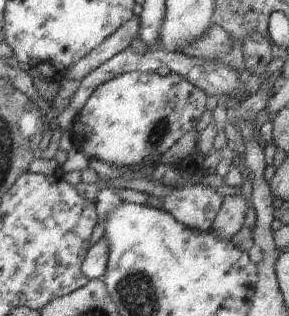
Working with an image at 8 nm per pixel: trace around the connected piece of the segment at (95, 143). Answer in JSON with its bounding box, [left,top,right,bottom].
[72,72,208,167]

